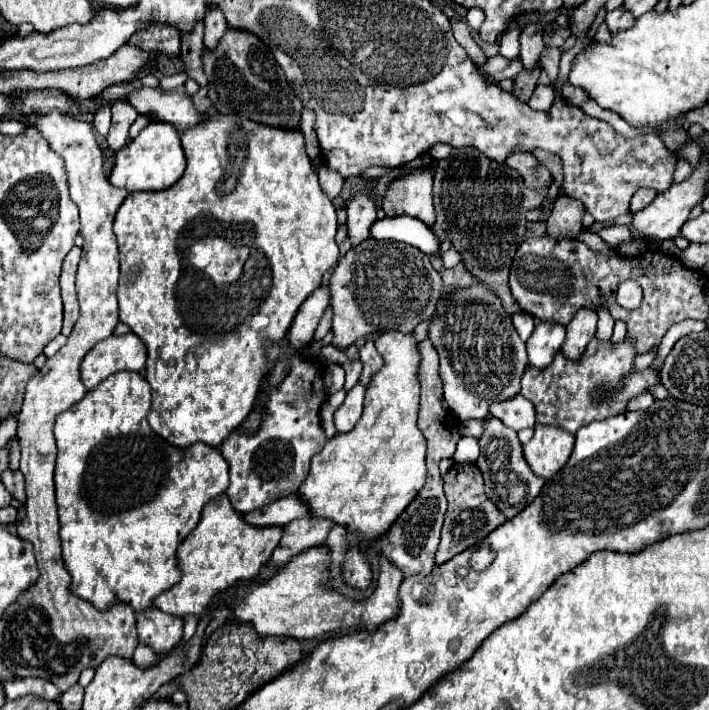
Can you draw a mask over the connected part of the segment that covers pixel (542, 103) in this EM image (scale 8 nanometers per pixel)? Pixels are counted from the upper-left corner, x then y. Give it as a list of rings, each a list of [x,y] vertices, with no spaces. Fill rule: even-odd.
[[[536,87],[528,105],[536,111],[548,111],[554,103],[554,87]]]

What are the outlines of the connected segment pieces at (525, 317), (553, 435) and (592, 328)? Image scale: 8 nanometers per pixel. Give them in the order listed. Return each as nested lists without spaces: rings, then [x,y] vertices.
[[[518,311],[518,313],[512,315],[512,323],[514,323],[520,339],[526,341],[530,337],[532,329],[534,329],[534,317],[528,315],[528,313],[524,313],[524,311]]]
[[[534,425],[534,437],[522,445],[524,459],[530,469],[550,479],[554,477],[568,461],[574,449],[574,435],[552,425]]]
[[[582,307],[580,311],[576,311],[576,315],[566,327],[566,341],[562,345],[568,357],[574,359],[584,353],[584,347],[596,335],[596,323],[598,323],[598,315],[594,309]]]

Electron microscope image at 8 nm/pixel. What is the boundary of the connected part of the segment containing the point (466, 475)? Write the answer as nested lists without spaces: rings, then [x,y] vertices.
[[[454,463],[450,471],[444,475],[444,493],[448,499],[448,511],[442,527],[442,539],[436,551],[436,565],[442,565],[450,561],[454,555],[462,553],[464,549],[482,543],[488,533],[492,533],[506,521],[502,513],[496,509],[496,505],[488,501],[484,493],[484,479],[474,463]]]

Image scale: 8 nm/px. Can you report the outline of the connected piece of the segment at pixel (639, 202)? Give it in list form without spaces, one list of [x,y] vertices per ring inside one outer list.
[[[640,187],[640,189],[636,189],[636,193],[632,195],[632,203],[630,203],[632,211],[636,211],[636,209],[644,209],[644,205],[648,205],[654,197],[656,197],[656,191],[654,191],[654,189],[648,189],[648,187]]]

